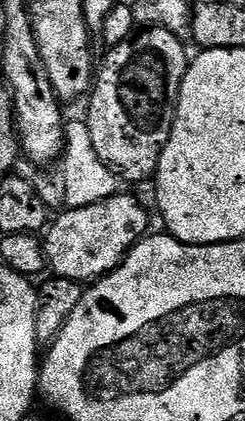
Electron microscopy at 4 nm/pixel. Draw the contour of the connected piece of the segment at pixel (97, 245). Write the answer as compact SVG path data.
M125 193L83 208L62 210L56 217L43 235L48 270L58 279L70 279L82 285L110 275L125 260L125 254L151 231L144 205Z

